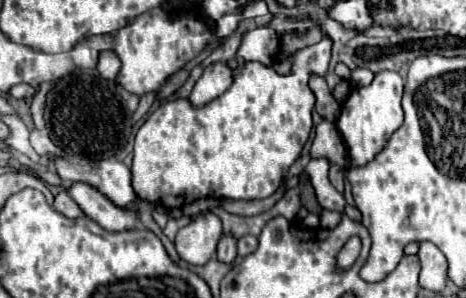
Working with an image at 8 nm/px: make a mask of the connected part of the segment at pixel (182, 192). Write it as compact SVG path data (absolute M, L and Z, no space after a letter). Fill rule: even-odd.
M331 40L307 46L293 54L291 72L281 76L273 66L261 62L243 62L235 68L231 88L203 108L193 108L189 100L181 98L159 106L147 122L137 130L133 152L133 188L141 200L159 204L163 208L183 208L199 198L231 198L255 200L267 198L279 190L291 164L301 156L311 132L311 112L315 96L309 88L311 74L325 76L331 58Z

